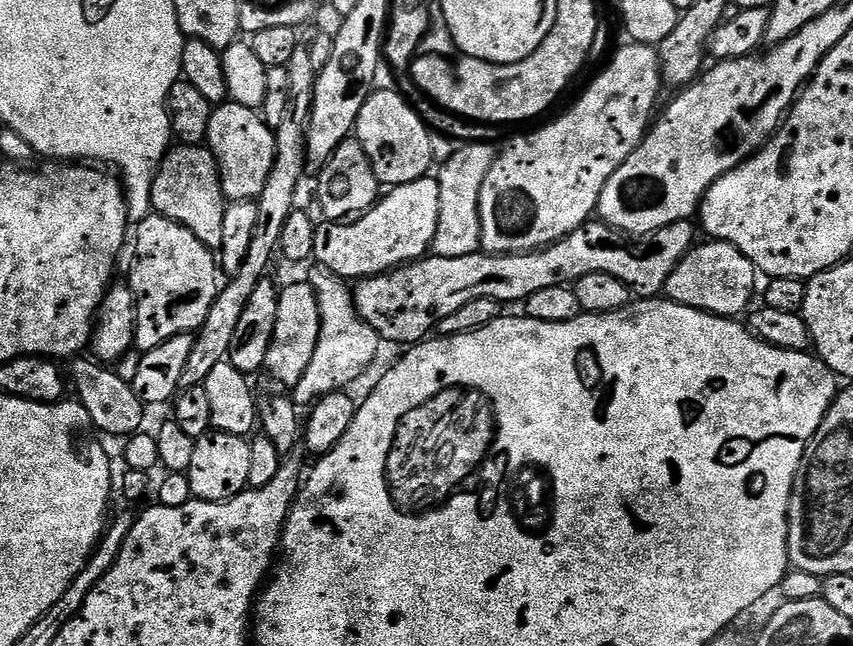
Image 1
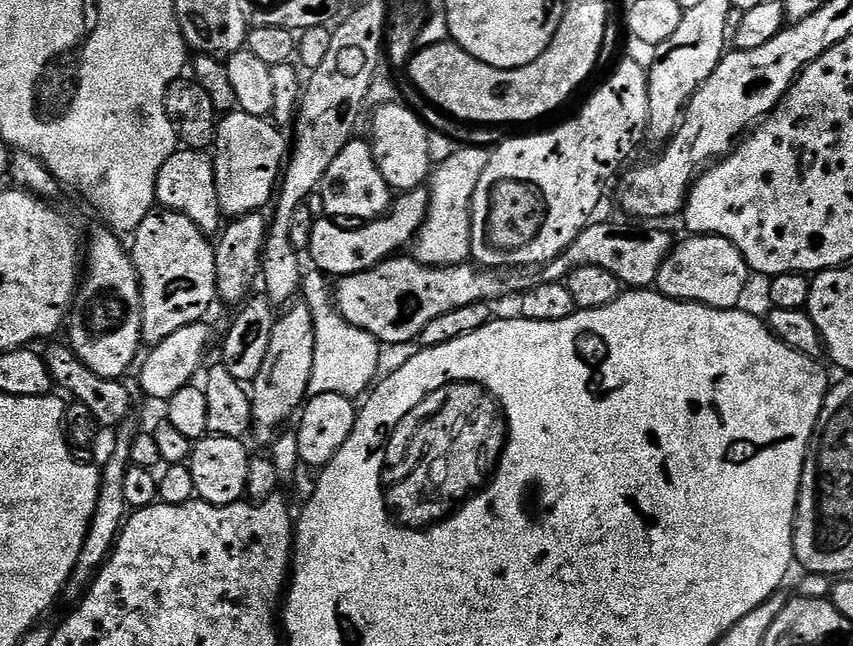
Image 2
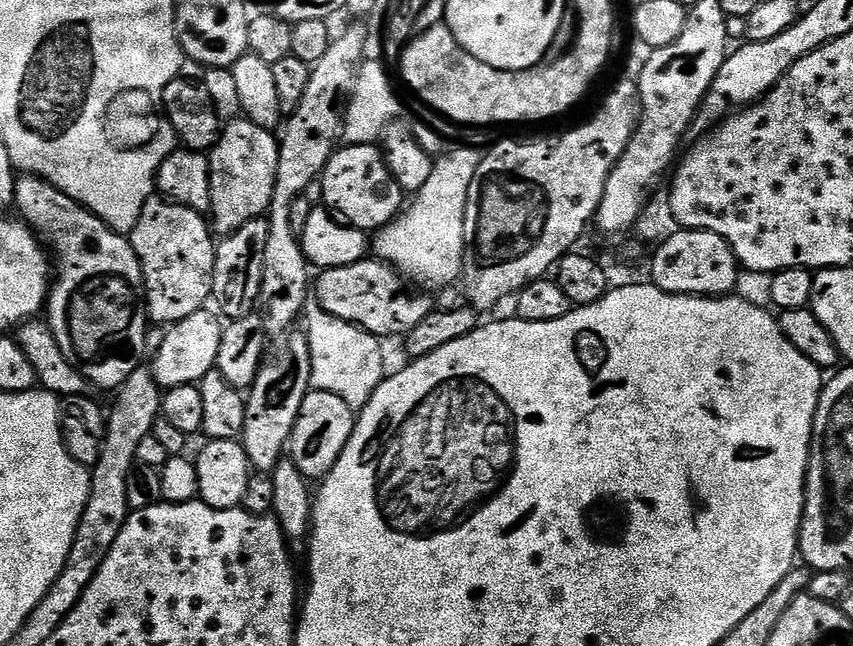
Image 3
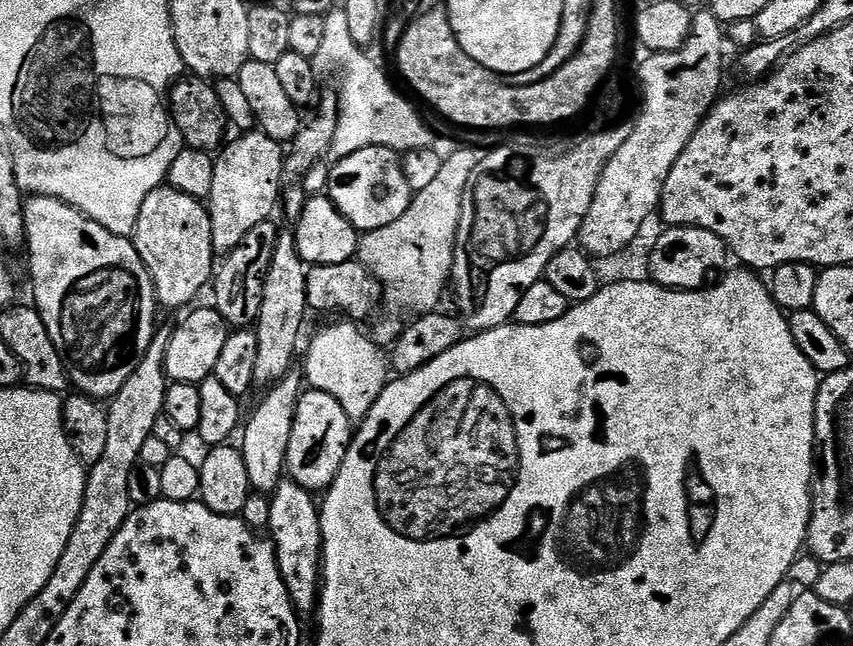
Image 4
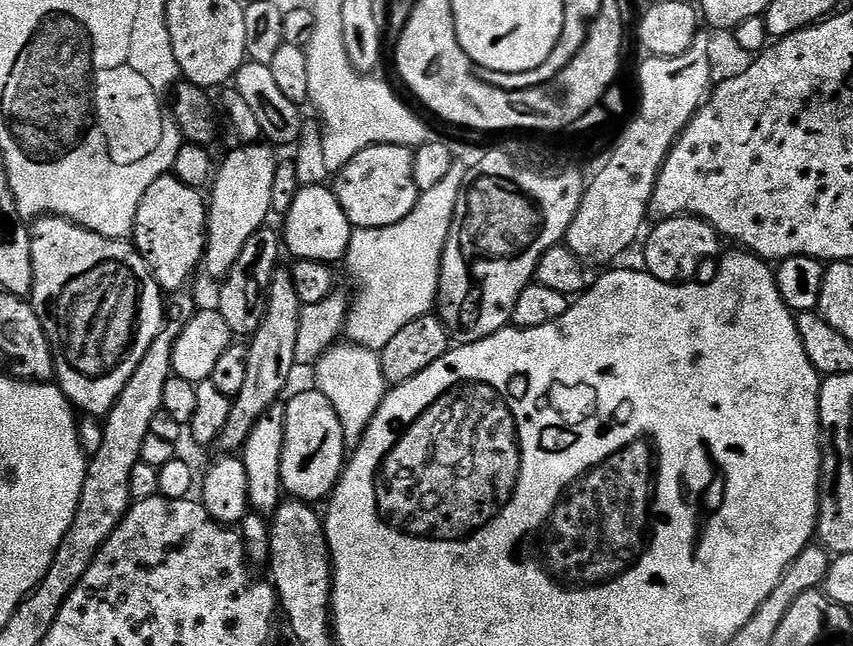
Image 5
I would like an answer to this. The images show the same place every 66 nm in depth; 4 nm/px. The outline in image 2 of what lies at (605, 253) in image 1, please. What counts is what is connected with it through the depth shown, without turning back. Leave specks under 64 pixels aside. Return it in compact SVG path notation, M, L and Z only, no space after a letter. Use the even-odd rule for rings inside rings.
M589 223L587 228L570 242L570 246L558 258L539 269L539 279L546 284L559 284L567 281L569 274L578 266L602 266L602 270L610 270L620 280L621 285L632 290L648 290L655 285L658 270L671 254L674 239L668 232L663 232L660 226L652 226L649 232L635 232L624 224ZM400 254L395 258L383 260L377 268L339 277L335 281L334 291L336 305L346 318L346 322L358 326L358 330L366 330L371 336L376 337L381 345L388 346L388 344L408 344L411 340L412 343L419 341L427 324L434 322L434 318L442 314L450 314L450 310L458 310L458 306L470 306L479 300L497 302L496 300L502 299L507 292L523 294L534 283L532 274L528 270L482 268L472 262L455 264L449 268L431 268L429 264L419 264L411 255Z

